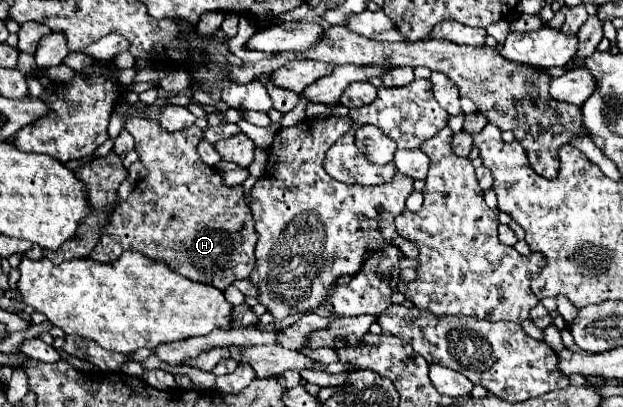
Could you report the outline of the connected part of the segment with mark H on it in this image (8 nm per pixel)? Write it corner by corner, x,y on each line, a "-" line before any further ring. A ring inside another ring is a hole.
130,118
126,122
126,130
136,140
134,150
138,152
140,162
146,166
148,176
136,182
134,192
128,196
128,200
122,202
122,206
118,206
116,212
110,216
110,222
102,230
100,240
92,248
88,258
96,262
110,262
116,260
124,250
136,250
146,254
148,258
164,260
178,274
196,282
212,284
218,290
226,290
234,280
250,278
256,262
254,246
258,240
254,220
246,206
242,186
224,186
220,174
198,158
196,146
202,138
202,130
198,126
190,126
178,132
166,132
164,128
158,128
156,120
146,118

